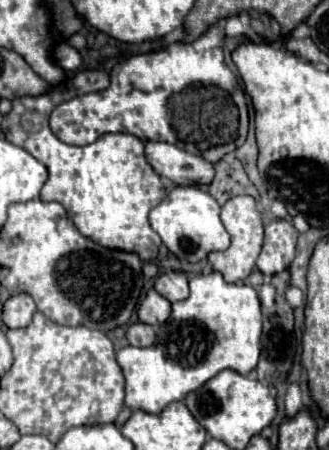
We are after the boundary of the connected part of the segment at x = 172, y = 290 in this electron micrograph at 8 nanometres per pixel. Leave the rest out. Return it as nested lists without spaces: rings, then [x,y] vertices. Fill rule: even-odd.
[[[167,271],[157,277],[155,281],[155,291],[169,299],[171,303],[183,301],[189,297],[189,287],[187,287],[187,273],[183,271]]]

